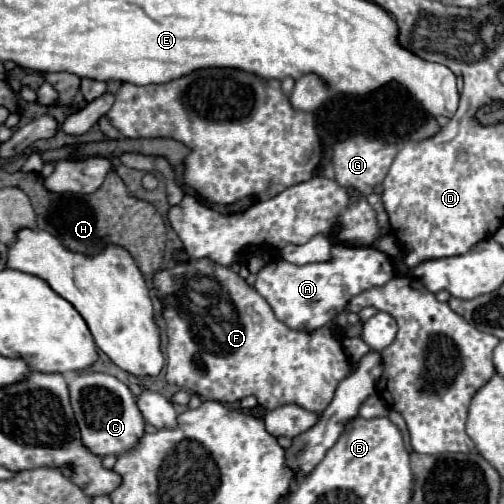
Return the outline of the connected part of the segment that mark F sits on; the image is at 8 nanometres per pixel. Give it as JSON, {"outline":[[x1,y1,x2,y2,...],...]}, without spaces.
{"outline":[[207,258,179,262,173,268,159,270,153,276,153,284,163,302,163,318,167,324,165,380,169,384,215,402,231,404,245,396,257,396,265,410,275,410,283,404,299,404,305,410,323,412,333,400,339,382,351,374,345,350,331,334,329,326,311,332,287,328,275,318,267,300,227,266,219,266]]}

